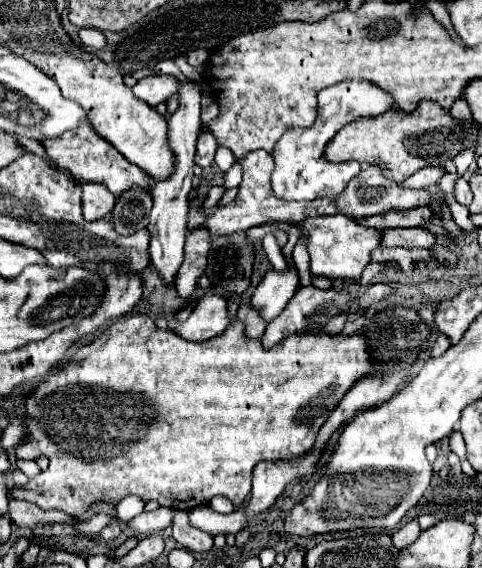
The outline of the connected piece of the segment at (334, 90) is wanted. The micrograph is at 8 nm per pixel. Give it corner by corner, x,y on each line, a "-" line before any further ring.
347,79
341,81
339,85
321,89
317,93
317,103
319,103
317,119
311,127
287,129
287,133
275,143
273,149
275,171
273,171
271,187
279,199
313,201
313,199
339,195
347,187
347,183
361,171
361,165
357,161
345,161
345,163
327,161
325,159
327,143
335,137
335,133
341,127
355,121
357,117
381,115
395,107
391,95
385,89
379,89
379,85
371,85
369,81
359,81
359,79

